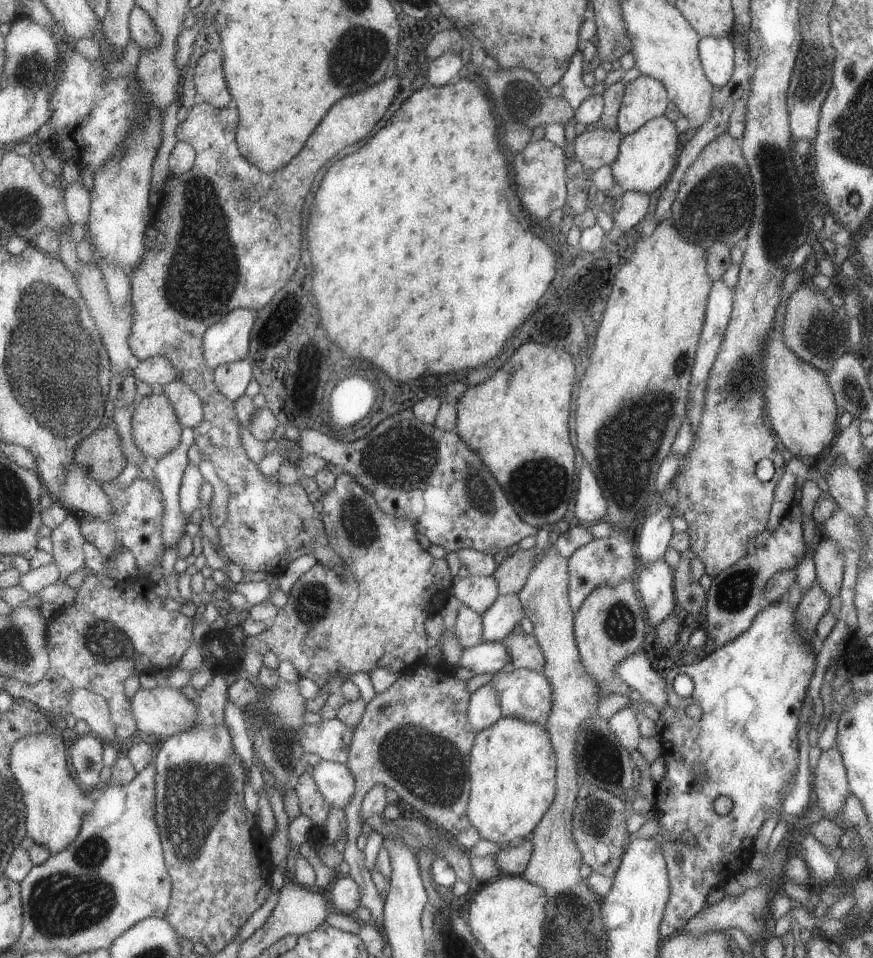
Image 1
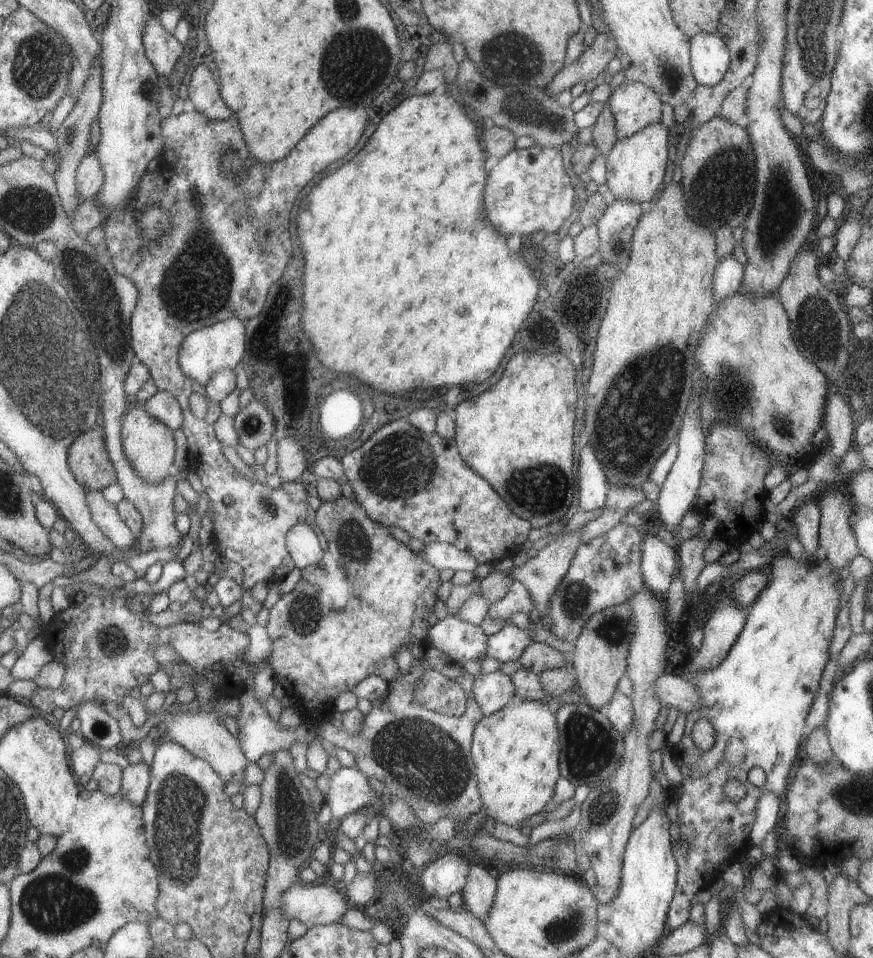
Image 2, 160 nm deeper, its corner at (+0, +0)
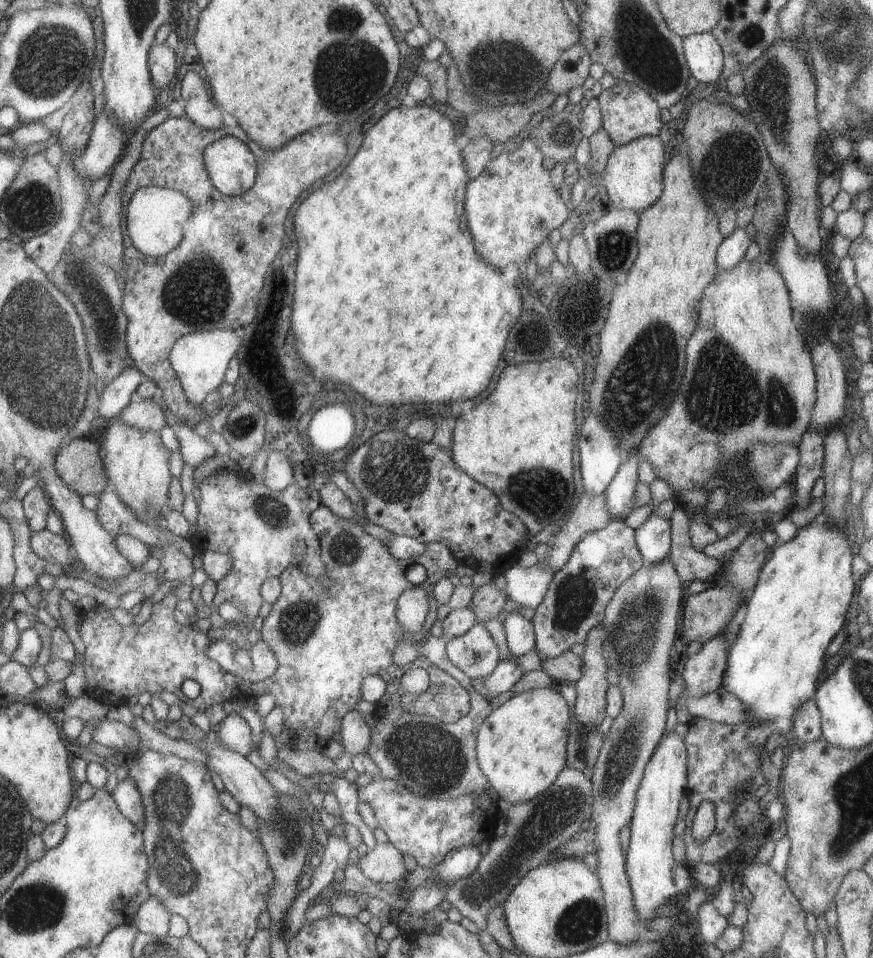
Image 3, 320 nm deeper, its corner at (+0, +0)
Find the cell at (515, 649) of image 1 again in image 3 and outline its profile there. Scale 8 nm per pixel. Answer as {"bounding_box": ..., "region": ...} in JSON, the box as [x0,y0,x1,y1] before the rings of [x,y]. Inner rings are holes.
{"bounding_box":[539,651,582,682],"region":[[[571,651],[557,655],[556,657],[546,657],[539,652],[541,670],[545,671],[555,682],[577,682],[582,675],[582,660],[580,656]]]}

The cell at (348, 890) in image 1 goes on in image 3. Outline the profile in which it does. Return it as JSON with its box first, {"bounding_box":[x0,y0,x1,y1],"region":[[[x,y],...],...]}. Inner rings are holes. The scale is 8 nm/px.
{"bounding_box":[357,843,405,883],"region":[[[375,843],[366,854],[358,858],[357,866],[374,883],[392,883],[401,880],[405,874],[403,854],[391,843]]]}

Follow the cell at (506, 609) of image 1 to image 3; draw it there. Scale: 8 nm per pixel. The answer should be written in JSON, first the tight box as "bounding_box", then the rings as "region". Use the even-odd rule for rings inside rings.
{"bounding_box":[503,560,554,609],"region":[[[540,560],[530,567],[520,567],[516,562],[503,574],[510,606],[529,606],[534,609],[544,597],[554,570]]]}

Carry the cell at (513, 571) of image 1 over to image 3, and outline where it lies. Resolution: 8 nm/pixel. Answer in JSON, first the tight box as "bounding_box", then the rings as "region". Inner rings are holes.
{"bounding_box":[468,583,509,623],"region":[[[487,583],[475,590],[468,607],[473,612],[477,623],[496,619],[500,612],[509,607],[506,594],[499,591],[493,583]]]}

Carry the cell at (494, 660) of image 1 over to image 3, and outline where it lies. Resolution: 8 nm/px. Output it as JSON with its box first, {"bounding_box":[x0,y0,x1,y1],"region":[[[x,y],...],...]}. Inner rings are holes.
{"bounding_box":[502,612,535,657],"region":[[[508,612],[502,623],[506,645],[511,655],[518,657],[533,650],[535,644],[532,622],[519,613]]]}

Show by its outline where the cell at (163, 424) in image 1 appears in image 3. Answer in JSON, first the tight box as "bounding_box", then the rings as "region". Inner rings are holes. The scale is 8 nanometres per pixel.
{"bounding_box":[97,418,173,527],"region":[[[115,418],[108,421],[97,438],[108,486],[137,520],[152,527],[161,527],[168,510],[168,484],[173,476],[168,469],[170,452],[163,446],[157,432],[139,430]]]}

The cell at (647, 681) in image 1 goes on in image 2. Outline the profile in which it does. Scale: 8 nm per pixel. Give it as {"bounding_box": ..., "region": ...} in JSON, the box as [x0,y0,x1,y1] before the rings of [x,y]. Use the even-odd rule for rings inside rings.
{"bounding_box":[654,675,700,716],"region":[[[661,675],[654,683],[654,691],[661,706],[674,706],[686,716],[700,706],[698,690],[680,676]]]}

